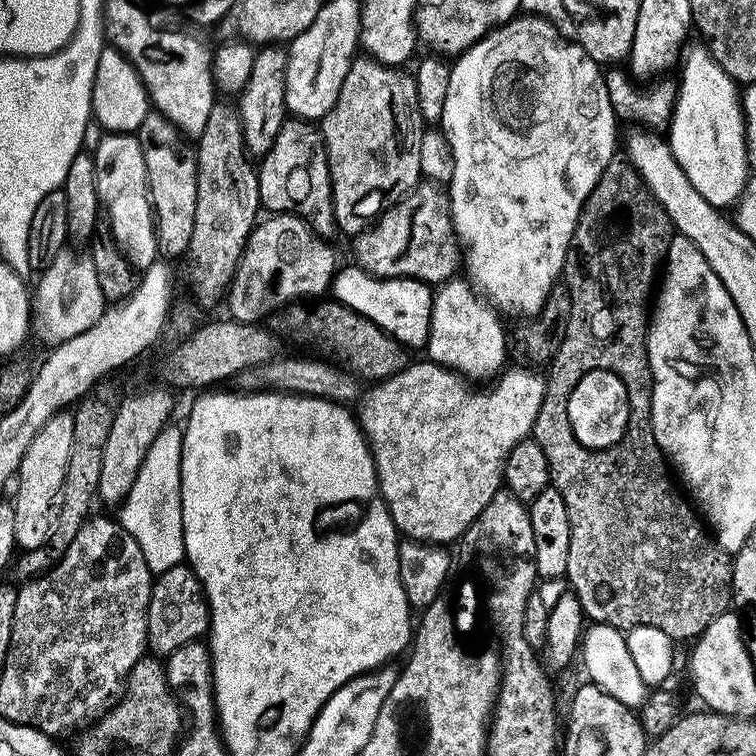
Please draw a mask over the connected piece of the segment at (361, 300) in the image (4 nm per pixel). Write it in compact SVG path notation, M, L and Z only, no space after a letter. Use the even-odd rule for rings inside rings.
M363 270L357 273L356 301L350 304L357 315L377 324L397 342L427 341L430 315L430 288L427 283L416 278L377 278Z

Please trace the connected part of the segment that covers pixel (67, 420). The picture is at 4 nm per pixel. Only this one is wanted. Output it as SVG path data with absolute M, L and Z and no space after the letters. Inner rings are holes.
M54 415L46 422L46 426L38 430L38 434L34 434L34 442L30 442L22 458L18 473L20 485L16 488L14 499L14 538L23 551L43 548L50 539L54 505L60 496L60 487L66 474L73 434L71 415Z

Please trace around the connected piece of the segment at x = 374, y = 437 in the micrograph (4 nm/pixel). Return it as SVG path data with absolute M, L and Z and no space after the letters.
M423 362L424 364L409 363L408 367L399 369L392 373L387 380L373 383L372 389L365 391L359 397L360 412L358 411L358 423L364 432L364 438L368 441L368 449L372 452L372 461L376 467L376 487L380 497L384 500L384 505L388 507L388 512L392 515L392 520L396 523L397 533L409 541L421 541L425 544L435 546L448 546L451 540L459 541L482 514L486 502L494 498L496 492L502 488L502 473L504 470L504 459L510 454L510 450L519 440L529 439L534 418L538 416L538 410L542 406L545 377L536 373L528 366L512 366L499 373L497 382L493 388L484 388L481 392L475 392L472 388L467 388L465 381L457 373L440 367L438 364Z

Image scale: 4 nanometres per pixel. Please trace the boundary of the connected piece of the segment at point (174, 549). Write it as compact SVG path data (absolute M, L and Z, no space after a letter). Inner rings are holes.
M169 423L149 446L142 466L136 472L127 496L119 505L118 519L122 527L138 542L148 569L159 574L178 566L185 559L182 530L182 498L180 497L180 463L184 429Z

